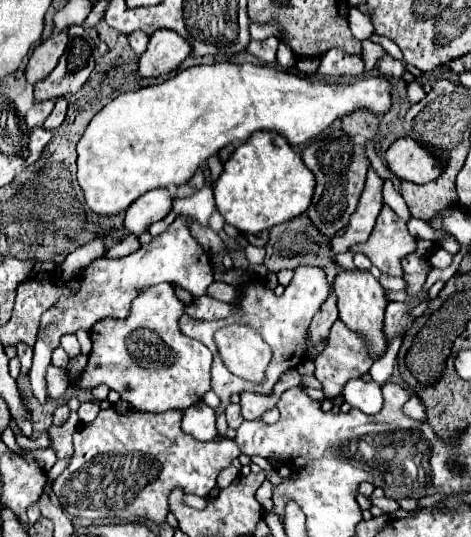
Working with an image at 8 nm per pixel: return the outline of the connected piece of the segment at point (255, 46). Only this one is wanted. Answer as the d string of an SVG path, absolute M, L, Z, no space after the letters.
M266 38L266 40L252 40L248 44L248 52L252 52L256 58L264 60L266 64L274 64L276 62L276 48L278 48L280 40L278 38Z

